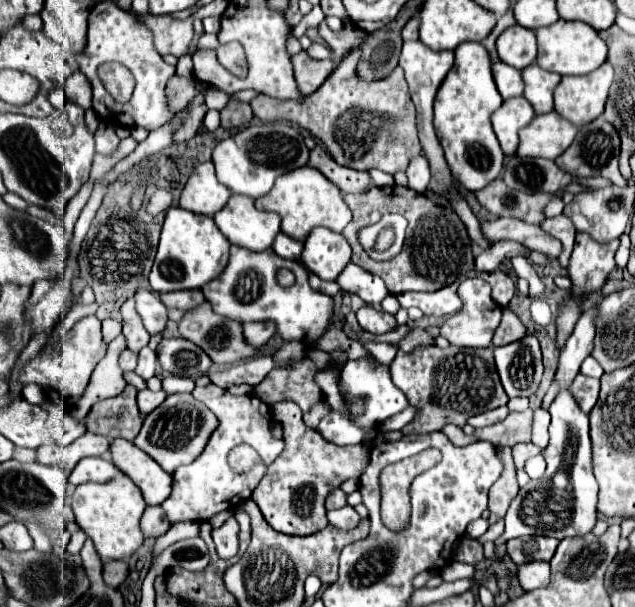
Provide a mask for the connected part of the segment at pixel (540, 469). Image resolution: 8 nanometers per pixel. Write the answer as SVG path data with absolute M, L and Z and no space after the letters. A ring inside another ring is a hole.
M538 454L538 456L534 456L534 458L530 458L528 462L526 462L526 474L530 476L530 478L542 478L544 476L544 468L546 468L546 462L544 462L544 458Z

